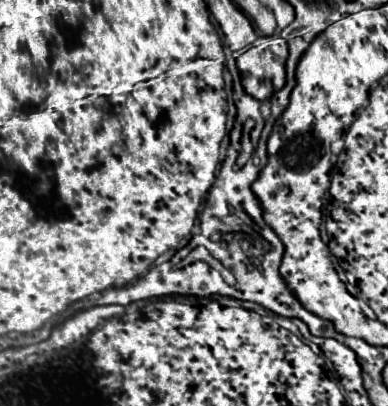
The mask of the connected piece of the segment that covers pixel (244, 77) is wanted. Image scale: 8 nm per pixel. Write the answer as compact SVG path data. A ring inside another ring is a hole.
M280 36L260 42L236 58L242 88L256 100L268 100L272 92L286 84L288 44Z

